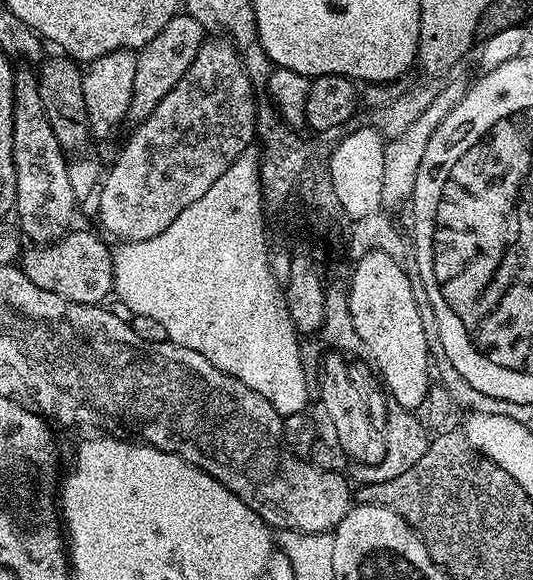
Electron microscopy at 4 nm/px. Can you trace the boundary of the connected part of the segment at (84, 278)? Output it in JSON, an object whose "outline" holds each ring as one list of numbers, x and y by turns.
{"outline":[[75,230,65,233,58,242,30,245,19,259,19,269,31,284,43,288,43,292,55,292,55,296,75,304,95,306,104,303,114,293,113,253,110,247,105,247,106,239,100,233]]}

